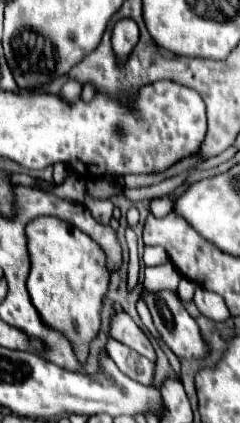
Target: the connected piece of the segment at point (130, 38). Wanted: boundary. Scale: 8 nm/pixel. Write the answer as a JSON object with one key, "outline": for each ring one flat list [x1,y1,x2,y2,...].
{"outline":[[131,19,117,21,113,27,113,51,119,63,125,63,139,41,139,29]]}

